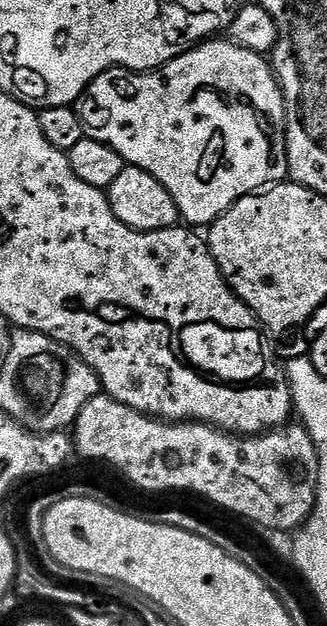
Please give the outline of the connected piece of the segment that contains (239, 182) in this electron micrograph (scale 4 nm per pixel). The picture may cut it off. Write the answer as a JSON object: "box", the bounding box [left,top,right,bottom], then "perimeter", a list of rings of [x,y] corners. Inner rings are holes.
{"box":[78,36,288,228],"perimeter":[[[224,36],[213,37],[185,50],[158,70],[104,70],[102,76],[84,89],[78,113],[85,135],[114,148],[127,165],[150,172],[154,180],[174,196],[181,219],[192,228],[211,226],[239,198],[288,178],[284,93],[276,80],[276,71],[265,55],[250,52],[250,48],[239,46]]]}

